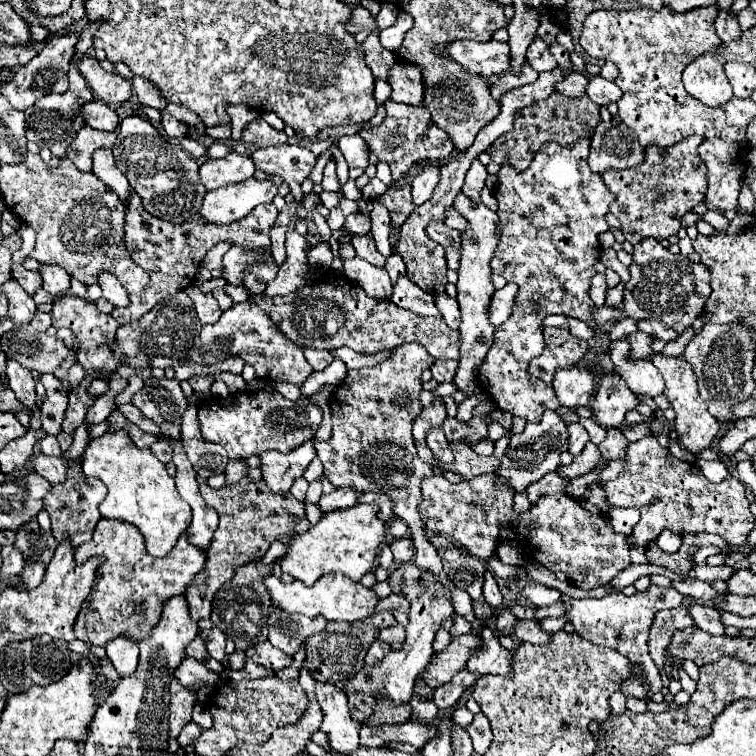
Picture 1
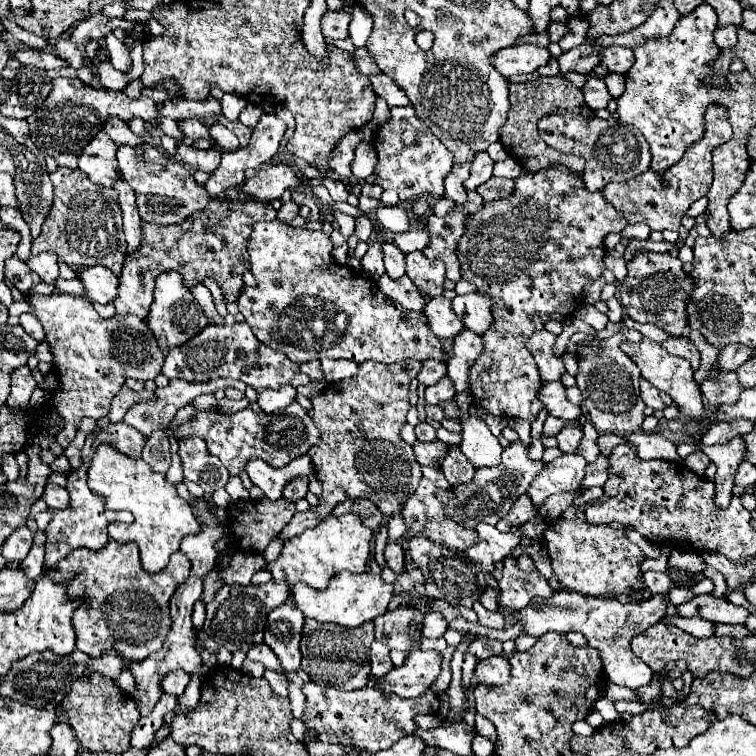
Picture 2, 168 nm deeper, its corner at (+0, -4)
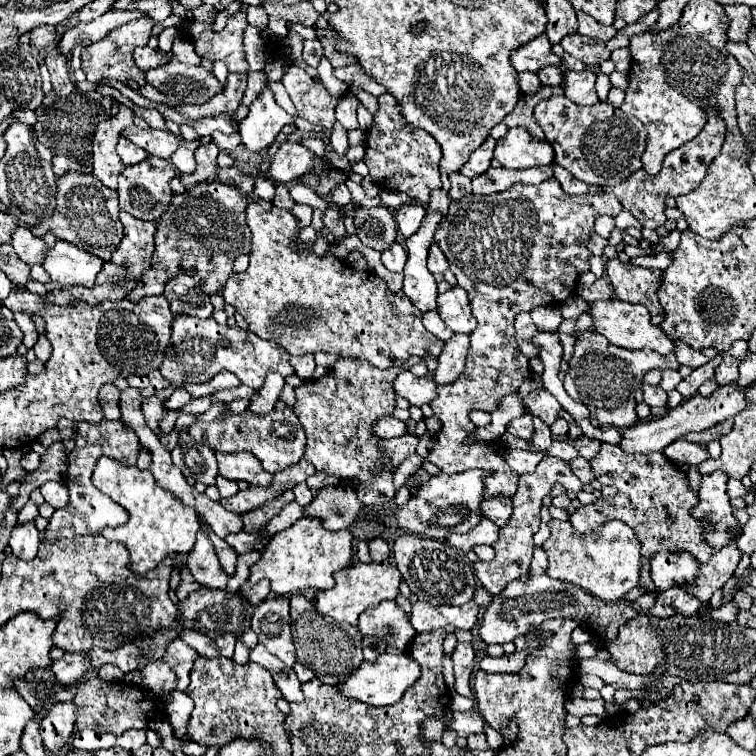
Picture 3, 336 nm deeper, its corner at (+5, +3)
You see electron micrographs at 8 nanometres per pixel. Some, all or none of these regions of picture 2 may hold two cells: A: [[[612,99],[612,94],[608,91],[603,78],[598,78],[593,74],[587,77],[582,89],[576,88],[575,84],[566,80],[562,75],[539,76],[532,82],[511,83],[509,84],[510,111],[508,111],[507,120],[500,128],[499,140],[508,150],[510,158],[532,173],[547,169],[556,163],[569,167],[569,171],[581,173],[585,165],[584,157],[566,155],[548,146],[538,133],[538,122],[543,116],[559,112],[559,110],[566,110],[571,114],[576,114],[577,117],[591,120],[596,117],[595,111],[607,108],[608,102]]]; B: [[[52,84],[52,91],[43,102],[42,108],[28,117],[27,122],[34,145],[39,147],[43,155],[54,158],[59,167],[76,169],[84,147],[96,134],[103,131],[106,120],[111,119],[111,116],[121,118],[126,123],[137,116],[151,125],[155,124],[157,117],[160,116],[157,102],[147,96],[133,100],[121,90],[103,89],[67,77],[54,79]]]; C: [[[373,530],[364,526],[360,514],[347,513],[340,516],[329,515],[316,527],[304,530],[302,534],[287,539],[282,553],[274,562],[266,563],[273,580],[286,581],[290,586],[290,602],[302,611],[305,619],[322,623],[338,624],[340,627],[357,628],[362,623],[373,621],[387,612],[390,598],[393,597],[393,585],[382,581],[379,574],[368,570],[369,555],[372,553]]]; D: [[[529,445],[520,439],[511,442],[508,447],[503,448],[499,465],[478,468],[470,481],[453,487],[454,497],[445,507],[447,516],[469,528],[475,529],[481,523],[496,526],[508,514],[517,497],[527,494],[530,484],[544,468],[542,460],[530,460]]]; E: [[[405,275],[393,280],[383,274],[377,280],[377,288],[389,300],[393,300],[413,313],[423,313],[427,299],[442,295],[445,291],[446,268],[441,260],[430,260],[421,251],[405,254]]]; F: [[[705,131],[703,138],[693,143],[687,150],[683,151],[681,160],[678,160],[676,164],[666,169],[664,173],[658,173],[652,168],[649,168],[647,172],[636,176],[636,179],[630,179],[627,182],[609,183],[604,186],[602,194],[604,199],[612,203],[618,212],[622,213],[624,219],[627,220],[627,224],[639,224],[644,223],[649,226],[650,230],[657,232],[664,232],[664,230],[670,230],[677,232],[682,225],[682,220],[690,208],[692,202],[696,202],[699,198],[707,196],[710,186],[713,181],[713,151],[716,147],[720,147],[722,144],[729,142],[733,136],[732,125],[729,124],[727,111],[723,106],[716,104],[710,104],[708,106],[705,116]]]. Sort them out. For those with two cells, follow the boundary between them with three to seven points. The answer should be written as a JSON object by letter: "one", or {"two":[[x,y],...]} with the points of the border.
{"A":{"two":[[582,89],[583,100],[595,110]]},"B":"one","C":{"two":[[367,571],[340,571],[323,589],[314,589],[304,582],[295,582],[290,587]]},"D":"one","E":{"two":[[405,275],[408,276],[415,288],[426,299]]},"F":"one"}

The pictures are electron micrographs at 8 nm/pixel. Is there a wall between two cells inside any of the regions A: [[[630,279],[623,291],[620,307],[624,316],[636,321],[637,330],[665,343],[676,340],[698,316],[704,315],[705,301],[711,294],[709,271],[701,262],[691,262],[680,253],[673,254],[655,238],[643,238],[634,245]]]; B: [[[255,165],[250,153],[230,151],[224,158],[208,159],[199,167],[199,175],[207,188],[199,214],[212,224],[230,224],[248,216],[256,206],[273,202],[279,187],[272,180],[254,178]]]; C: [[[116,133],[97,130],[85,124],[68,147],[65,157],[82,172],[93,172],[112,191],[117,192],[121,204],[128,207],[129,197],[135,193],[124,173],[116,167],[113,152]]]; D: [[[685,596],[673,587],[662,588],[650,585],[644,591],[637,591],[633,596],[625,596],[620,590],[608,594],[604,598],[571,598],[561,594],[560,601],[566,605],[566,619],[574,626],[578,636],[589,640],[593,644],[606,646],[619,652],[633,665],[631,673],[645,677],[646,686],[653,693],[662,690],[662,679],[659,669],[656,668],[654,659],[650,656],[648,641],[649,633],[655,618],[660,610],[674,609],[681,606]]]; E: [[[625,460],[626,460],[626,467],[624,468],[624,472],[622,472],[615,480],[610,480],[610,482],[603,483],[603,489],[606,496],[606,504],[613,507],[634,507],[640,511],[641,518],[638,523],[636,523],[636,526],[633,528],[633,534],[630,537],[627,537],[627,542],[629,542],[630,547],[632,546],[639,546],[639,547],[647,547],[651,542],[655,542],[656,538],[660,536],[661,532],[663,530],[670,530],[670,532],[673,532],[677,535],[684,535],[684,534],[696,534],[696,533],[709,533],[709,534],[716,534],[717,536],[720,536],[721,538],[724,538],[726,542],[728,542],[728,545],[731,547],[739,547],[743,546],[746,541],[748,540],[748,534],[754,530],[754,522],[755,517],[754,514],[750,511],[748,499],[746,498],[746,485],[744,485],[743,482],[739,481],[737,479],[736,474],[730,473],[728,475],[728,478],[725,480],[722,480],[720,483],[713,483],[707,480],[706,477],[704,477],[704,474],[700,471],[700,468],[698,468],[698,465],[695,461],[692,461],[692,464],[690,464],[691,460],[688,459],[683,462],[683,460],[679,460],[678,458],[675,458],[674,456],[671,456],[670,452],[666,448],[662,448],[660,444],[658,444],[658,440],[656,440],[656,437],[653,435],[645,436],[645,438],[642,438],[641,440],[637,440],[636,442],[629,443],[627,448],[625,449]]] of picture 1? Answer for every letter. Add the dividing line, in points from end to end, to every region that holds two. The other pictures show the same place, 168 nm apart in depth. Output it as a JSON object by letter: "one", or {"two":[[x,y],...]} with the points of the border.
{"A":{"two":[[636,321],[642,318],[654,317],[663,321],[679,334]]},"B":{"two":[[253,177],[234,183],[227,183],[207,191]]},"C":{"two":[[110,149],[108,147],[100,147],[93,152],[92,171]]},"D":"one","E":"one"}

